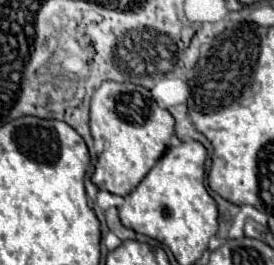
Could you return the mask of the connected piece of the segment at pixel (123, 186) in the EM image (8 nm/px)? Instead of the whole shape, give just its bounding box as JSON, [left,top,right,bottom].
[90,82,174,196]

